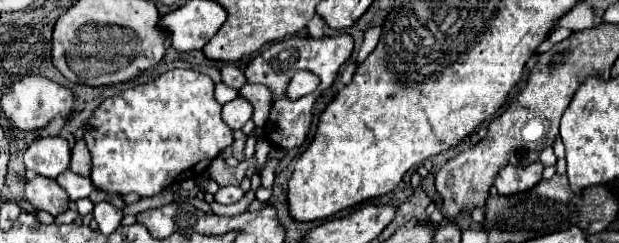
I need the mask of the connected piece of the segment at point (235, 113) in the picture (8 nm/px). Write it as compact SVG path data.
M238 96L222 106L222 118L232 130L238 130L252 118L252 110L252 104L244 96Z

